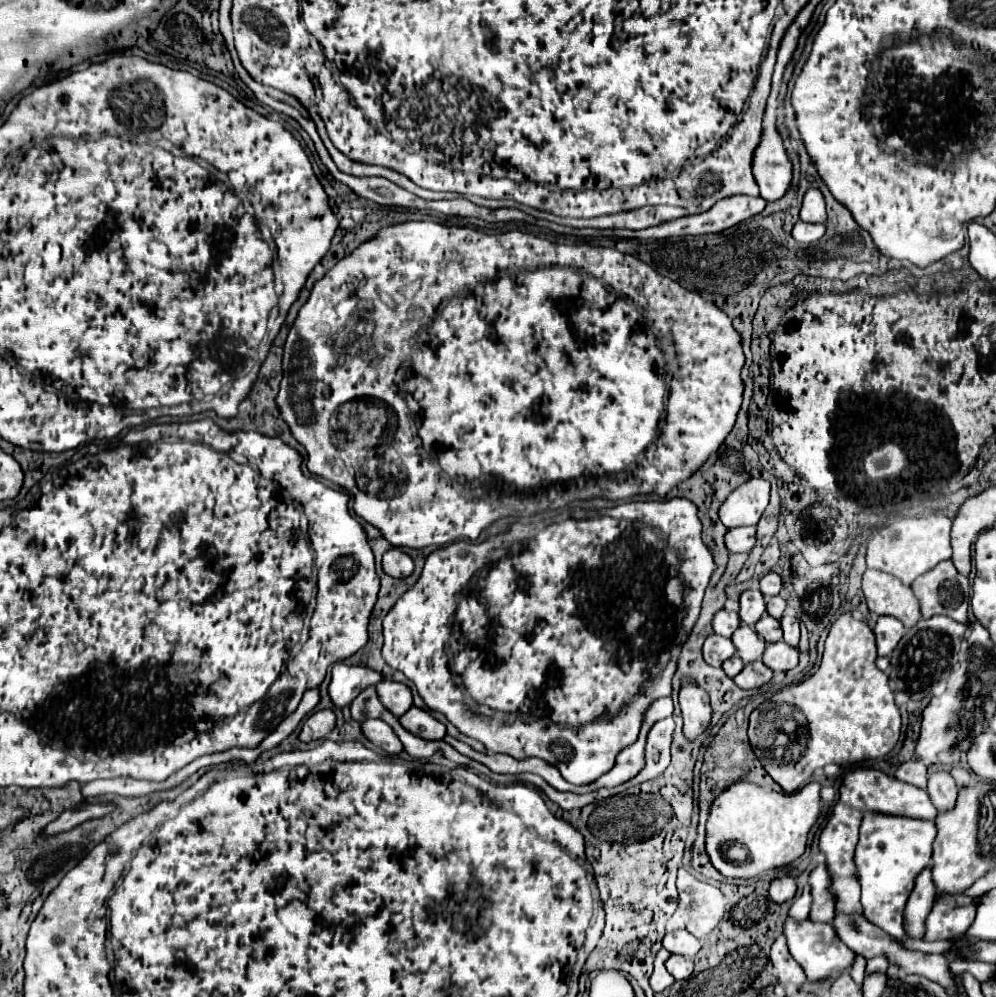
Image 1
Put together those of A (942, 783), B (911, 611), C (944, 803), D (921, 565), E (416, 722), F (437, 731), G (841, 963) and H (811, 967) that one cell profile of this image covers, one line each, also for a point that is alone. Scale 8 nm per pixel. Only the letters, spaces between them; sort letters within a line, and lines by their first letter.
A C
B
D
E F
G H

